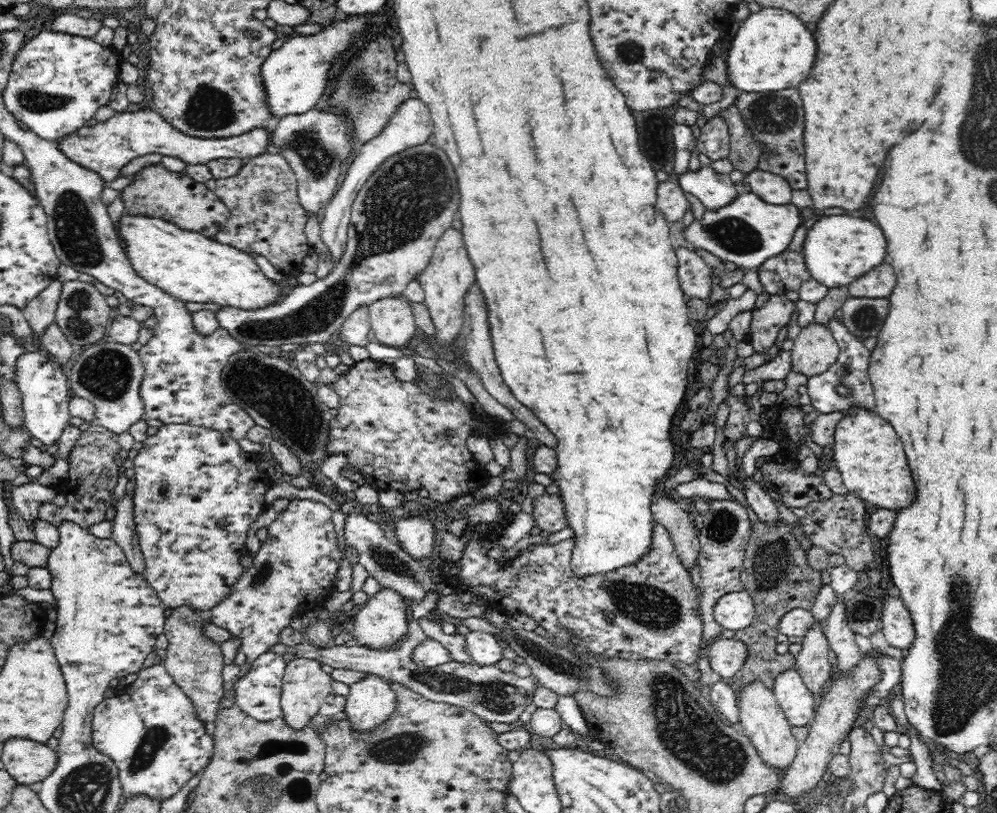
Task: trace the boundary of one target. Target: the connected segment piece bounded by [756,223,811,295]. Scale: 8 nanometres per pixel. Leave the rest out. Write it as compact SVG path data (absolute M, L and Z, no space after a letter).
M804 223L800 224L794 232L790 246L782 254L768 258L756 268L766 293L785 295L790 290L798 290L803 282L811 279L804 263L803 252L807 232Z

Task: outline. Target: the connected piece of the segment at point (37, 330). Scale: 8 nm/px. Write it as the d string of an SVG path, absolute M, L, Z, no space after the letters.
M54 279L48 288L45 288L28 302L28 306L24 308L23 315L32 327L32 339L37 342L42 338L42 334L48 330L48 326L52 326L55 322L55 312L57 309L60 294L62 294L62 281Z

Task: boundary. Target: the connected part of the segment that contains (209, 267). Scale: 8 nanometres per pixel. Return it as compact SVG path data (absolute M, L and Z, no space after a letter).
M143 214L122 215L115 230L124 237L123 250L136 273L176 299L258 310L282 298L280 283L268 279L251 254L234 246Z

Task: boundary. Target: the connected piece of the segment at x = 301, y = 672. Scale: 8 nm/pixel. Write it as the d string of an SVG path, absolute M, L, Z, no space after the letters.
M298 656L288 662L283 677L282 694L280 694L282 716L286 719L288 725L294 729L301 729L306 725L311 725L310 720L316 714L319 714L319 708L324 702L324 697L333 692L332 682L331 675L322 670L320 662Z

